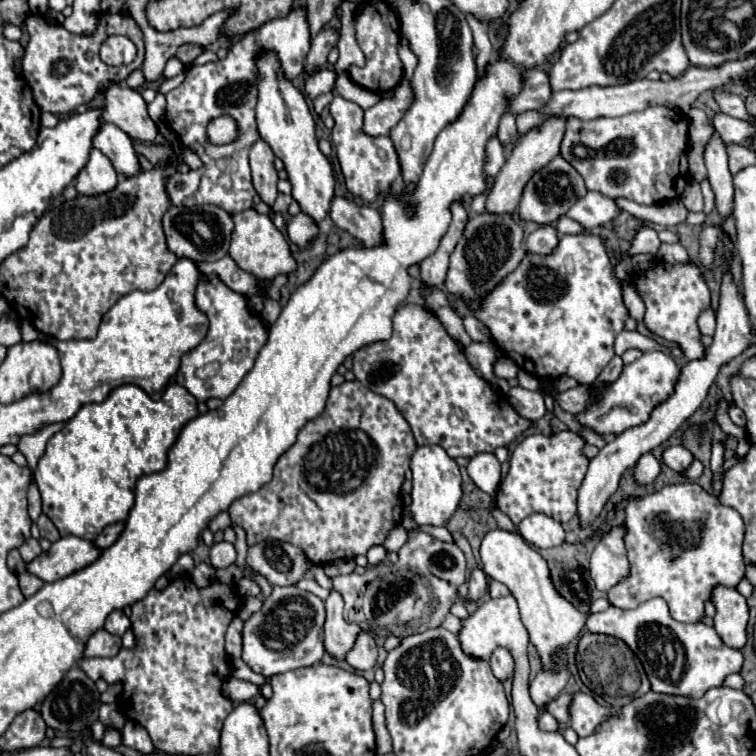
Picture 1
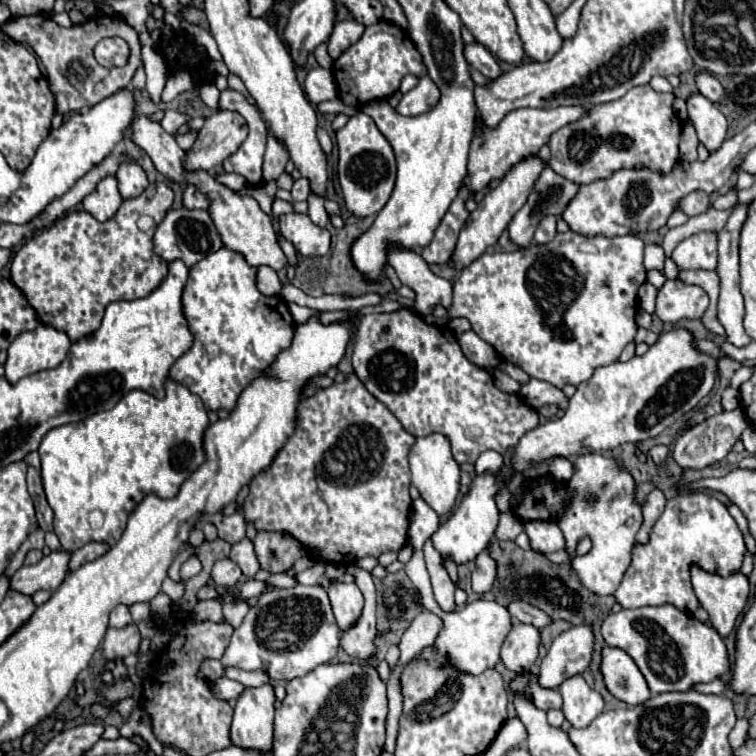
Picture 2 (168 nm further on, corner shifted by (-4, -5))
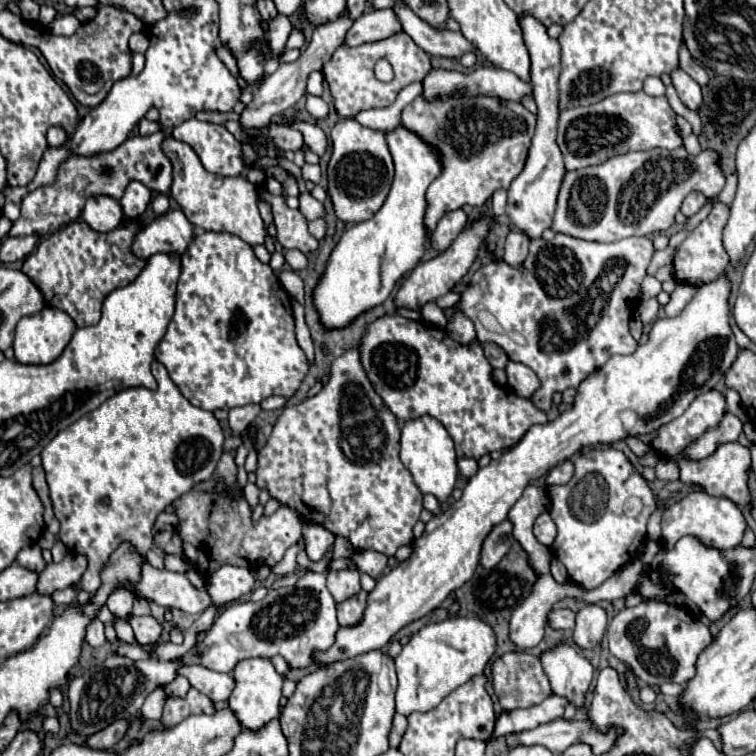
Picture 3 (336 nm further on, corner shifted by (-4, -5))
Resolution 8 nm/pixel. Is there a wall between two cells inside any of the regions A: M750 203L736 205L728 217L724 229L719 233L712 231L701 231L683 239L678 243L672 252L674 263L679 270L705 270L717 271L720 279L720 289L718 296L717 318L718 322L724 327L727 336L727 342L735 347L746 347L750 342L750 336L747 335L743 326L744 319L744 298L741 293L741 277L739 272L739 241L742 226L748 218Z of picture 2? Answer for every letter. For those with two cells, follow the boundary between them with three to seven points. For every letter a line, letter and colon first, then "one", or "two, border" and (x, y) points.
A: two, border (717, 234), (716, 252), (715, 269)

